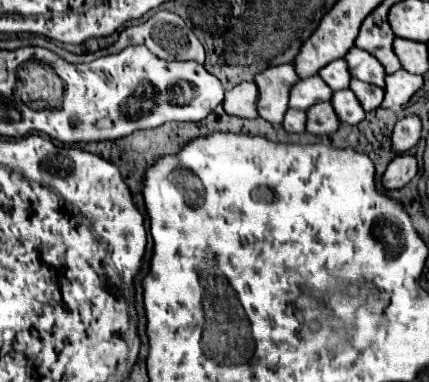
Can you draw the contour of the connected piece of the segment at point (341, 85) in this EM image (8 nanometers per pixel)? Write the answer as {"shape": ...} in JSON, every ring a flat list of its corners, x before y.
{"shape":[[336,59,328,65,324,65,318,75,324,79,324,83,328,83,328,87,332,87,332,91,340,91,346,89,350,83,350,73,348,73,348,65,344,59]]}

